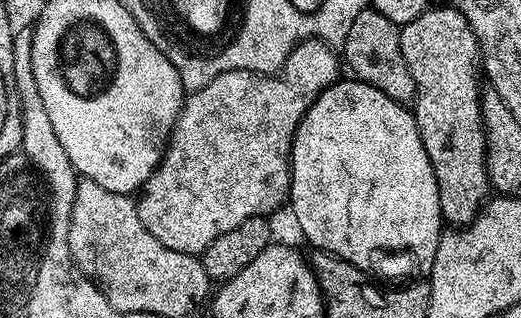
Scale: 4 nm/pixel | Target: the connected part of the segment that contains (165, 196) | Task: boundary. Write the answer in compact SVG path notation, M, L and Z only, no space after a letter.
M304 39L296 45L292 53L287 55L283 68L279 70L277 75L234 69L217 74L213 80L206 81L191 91L195 93L188 92L183 107L179 110L179 117L171 128L171 140L167 142L167 148L163 151L163 159L153 171L153 175L149 175L149 179L144 183L137 197L141 223L145 223L149 235L153 235L153 239L165 243L165 247L178 253L201 255L205 251L205 247L209 247L209 243L213 243L213 239L217 239L217 235L225 235L225 231L233 231L233 227L237 227L237 223L245 223L245 219L250 217L271 215L274 209L279 209L282 205L284 208L288 204L291 191L291 144L295 138L295 132L305 115L305 111L309 111L309 107L318 99L321 91L325 91L340 80L339 65L341 69L341 61L336 50L326 40Z

